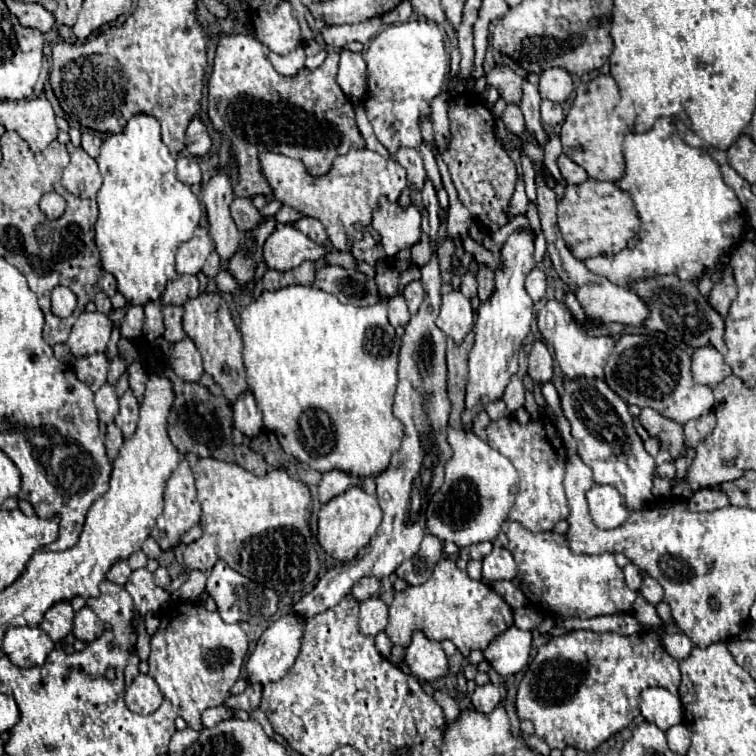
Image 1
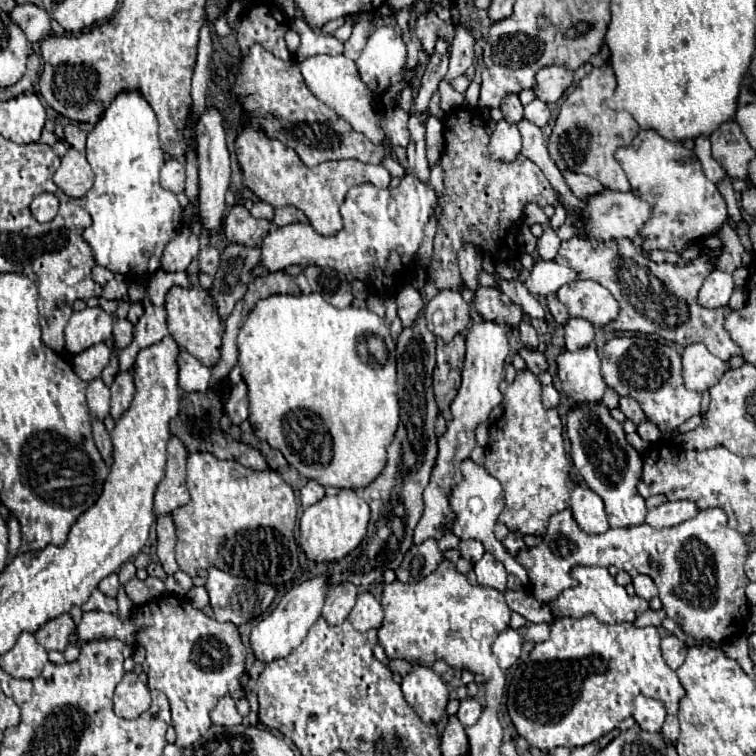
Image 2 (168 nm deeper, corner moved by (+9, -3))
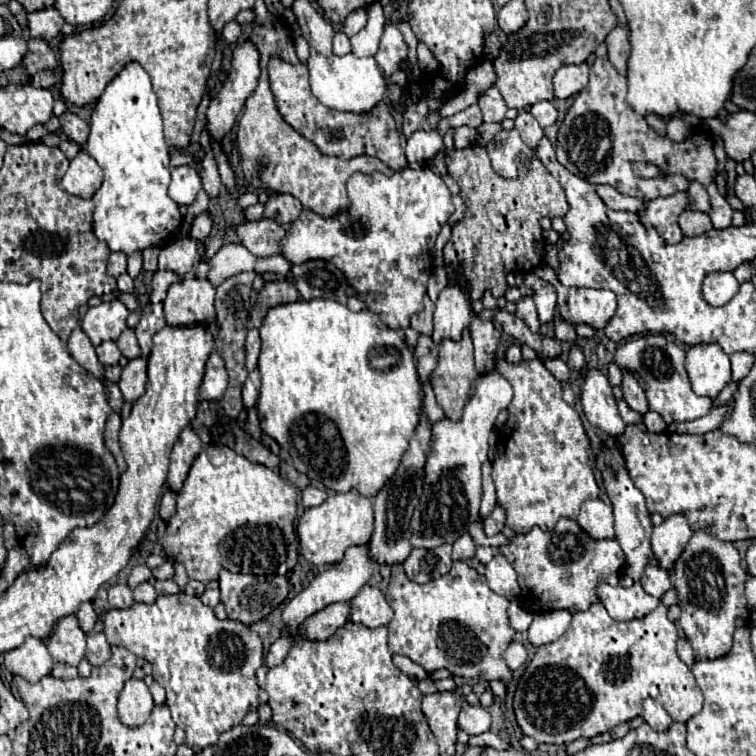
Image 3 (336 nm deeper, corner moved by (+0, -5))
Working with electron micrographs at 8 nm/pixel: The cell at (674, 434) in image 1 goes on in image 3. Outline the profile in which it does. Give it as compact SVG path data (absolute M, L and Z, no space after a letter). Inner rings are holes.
M623 373L623 385L621 385L621 389L623 389L623 399L627 401L627 405L633 411L637 411L641 415L645 415L649 411L647 397L645 397L643 389L639 387L639 383L635 381L635 377L631 373Z

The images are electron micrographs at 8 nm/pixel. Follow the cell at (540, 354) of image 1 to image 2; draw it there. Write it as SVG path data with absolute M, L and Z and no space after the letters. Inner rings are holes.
M522 315L522 323L518 325L520 329L520 341L528 347L528 349L536 349L538 347L538 333L532 325L532 319L528 315Z

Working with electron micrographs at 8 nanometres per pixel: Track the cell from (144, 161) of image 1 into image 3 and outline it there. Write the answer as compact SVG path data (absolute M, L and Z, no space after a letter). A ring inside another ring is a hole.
M131 63L121 71L105 89L105 93L95 103L91 115L91 133L87 139L87 153L103 167L105 179L99 191L93 195L95 211L93 211L93 231L97 239L105 241L111 253L133 255L145 251L147 247L163 249L173 233L181 227L183 215L179 205L167 195L167 187L171 181L171 165L169 165L169 147L163 137L163 117L157 107L157 97L151 87L151 79L139 63Z

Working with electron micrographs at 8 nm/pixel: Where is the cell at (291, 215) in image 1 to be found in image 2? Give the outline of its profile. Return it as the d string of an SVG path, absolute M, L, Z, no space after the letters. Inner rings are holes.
M258 201L258 203L254 203L254 207L250 209L250 215L256 217L256 219L268 219L268 221L272 221L272 217L274 217L274 207L268 205L268 203L264 203L264 201Z

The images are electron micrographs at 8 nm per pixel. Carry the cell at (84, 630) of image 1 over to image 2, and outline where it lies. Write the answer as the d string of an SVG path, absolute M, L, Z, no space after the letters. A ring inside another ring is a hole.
M164 595L162 599L150 599L142 607L136 607L126 621L120 619L118 613L84 613L76 635L82 641L120 639L124 645L132 647L138 643L146 649L142 669L148 677L147 686L168 697L172 727L176 729L176 745L180 749L192 745L210 729L210 711L222 697L230 695L238 701L248 693L240 683L246 673L246 647L240 639L238 627L234 623L218 623L216 619L206 617L200 609L192 607L186 597Z

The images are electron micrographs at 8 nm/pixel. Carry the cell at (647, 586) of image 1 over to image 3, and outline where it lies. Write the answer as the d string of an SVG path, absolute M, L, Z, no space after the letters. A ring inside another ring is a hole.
M647 567L647 569L645 569L645 575L641 577L641 585L643 585L643 589L645 589L649 595L653 595L653 597L657 597L657 599L661 599L663 593L671 589L669 575L667 575L667 571L663 571L661 567Z

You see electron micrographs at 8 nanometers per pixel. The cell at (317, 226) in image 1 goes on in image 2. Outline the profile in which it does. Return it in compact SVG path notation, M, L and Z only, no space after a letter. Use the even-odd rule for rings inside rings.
M286 205L286 207L274 209L274 219L272 219L272 223L278 225L278 227L290 225L290 223L306 223L306 221L308 221L306 215L304 215L298 207L294 207L294 205Z

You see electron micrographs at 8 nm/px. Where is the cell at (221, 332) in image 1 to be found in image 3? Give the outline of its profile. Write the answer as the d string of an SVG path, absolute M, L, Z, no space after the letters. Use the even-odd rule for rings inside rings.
M183 279L167 291L163 303L165 319L173 327L193 327L205 325L215 339L217 333L217 313L213 307L215 287L207 279Z

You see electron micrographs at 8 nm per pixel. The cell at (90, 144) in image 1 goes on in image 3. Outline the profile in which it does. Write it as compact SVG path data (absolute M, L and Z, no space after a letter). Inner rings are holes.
M63 113L61 117L59 117L59 121L61 121L61 131L71 139L71 141L75 141L77 145L85 145L87 143L87 137L89 137L89 125L83 121L83 119L79 119L75 113Z

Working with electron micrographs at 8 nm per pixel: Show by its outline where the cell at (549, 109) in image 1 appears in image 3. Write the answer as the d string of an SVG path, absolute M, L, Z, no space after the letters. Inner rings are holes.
M539 101L539 103L535 103L535 105L531 107L531 113L533 113L533 117L537 119L537 123L539 123L543 129L549 127L549 125L553 125L553 123L557 121L557 109L553 107L551 101Z

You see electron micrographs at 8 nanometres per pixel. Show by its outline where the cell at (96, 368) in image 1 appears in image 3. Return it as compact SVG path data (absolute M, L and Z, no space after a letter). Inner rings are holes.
M105 341L103 345L97 347L97 357L99 357L99 363L103 367L107 365L117 365L119 359L121 359L121 351L117 349L117 345L113 341Z

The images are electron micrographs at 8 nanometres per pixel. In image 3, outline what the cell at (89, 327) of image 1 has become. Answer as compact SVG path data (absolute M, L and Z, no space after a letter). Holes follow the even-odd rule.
M119 299L111 303L101 303L85 313L85 317L81 319L81 329L95 347L103 341L117 341L117 337L127 327L127 315L129 311Z

